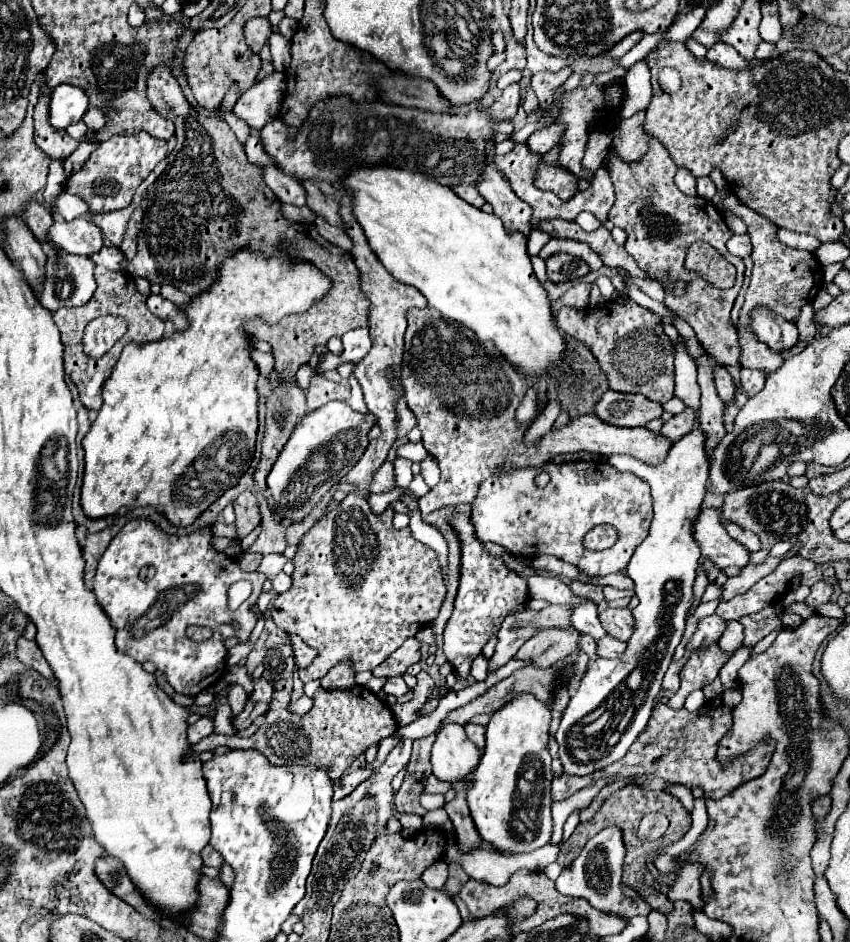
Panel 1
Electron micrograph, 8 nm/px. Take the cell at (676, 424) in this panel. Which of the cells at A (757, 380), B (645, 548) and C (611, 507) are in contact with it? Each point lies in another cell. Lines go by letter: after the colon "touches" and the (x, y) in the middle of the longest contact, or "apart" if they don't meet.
A: apart
B: touches (685, 434)
C: apart

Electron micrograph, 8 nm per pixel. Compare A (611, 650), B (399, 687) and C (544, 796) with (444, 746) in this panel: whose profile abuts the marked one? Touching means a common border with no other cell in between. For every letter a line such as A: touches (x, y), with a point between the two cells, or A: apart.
A: apart
B: apart
C: touches (478, 763)

